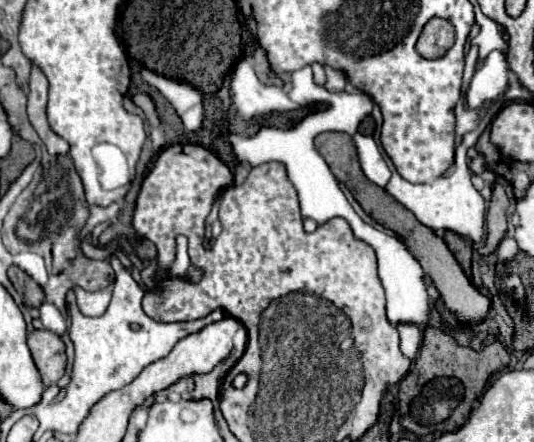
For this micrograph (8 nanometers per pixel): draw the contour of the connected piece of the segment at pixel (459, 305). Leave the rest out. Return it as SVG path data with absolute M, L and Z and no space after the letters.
M324 132L316 138L316 148L324 156L324 160L328 162L328 166L330 166L332 174L338 178L338 182L344 184L354 194L354 198L364 208L364 212L370 214L378 224L382 224L384 228L390 228L392 232L396 232L402 238L402 242L406 244L410 254L414 254L414 258L418 258L422 270L426 272L426 276L430 276L432 286L438 290L442 302L458 318L458 322L470 324L470 322L484 320L488 310L490 310L490 300L486 296L482 296L470 284L470 280L466 278L466 274L462 272L460 264L456 262L456 258L452 256L452 252L448 250L448 246L442 238L438 238L428 226L420 224L416 220L416 216L408 208L404 208L400 202L396 202L384 188L374 186L374 182L370 182L364 176L364 172L360 168L360 162L358 162L356 146L352 142L352 136L342 134L342 132Z

